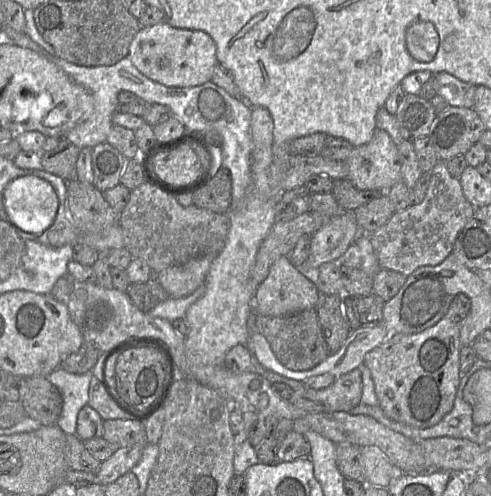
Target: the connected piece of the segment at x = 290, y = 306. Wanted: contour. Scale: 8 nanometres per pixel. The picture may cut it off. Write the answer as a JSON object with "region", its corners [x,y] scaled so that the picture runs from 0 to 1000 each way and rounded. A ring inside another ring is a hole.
{"region":[[[572,516],[550,538],[542,563],[521,581],[515,597],[515,629],[534,637],[587,637],[642,623],[648,599],[646,577],[611,550],[591,528],[589,516]]]}

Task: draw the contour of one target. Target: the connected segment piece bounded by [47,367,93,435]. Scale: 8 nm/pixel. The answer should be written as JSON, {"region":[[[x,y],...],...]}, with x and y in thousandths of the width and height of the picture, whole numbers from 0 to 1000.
{"region":[[[118,740],[96,764],[124,792],[128,819],[114,851],[132,877],[153,877],[163,827],[179,815],[181,772],[189,754],[181,748],[167,756],[145,754]]]}

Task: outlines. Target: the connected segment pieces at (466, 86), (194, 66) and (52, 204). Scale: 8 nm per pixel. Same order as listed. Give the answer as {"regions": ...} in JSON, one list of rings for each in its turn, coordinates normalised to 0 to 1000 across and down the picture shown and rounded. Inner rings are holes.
{"regions":[[[[908,145],[880,153],[888,163],[890,192],[902,196],[916,214],[963,218],[967,171],[939,163]]],[[[334,42],[285,56],[273,73],[259,115],[303,159],[342,175],[395,175],[428,163],[444,127],[440,89],[415,63],[356,56]]],[[[53,353],[12,373],[6,411],[26,452],[51,468],[86,470],[110,448],[118,397],[100,367]]]]}

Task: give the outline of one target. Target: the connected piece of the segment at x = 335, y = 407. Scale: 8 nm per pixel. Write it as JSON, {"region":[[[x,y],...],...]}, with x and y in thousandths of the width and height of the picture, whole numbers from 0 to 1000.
{"region":[[[517,718],[515,748],[501,750],[530,756],[550,774],[576,772],[587,776],[595,784],[599,800],[652,810],[662,819],[662,831],[711,831],[735,810],[737,762],[731,742],[690,758],[672,778],[658,784],[625,782],[617,770],[570,758],[530,736]]]}

